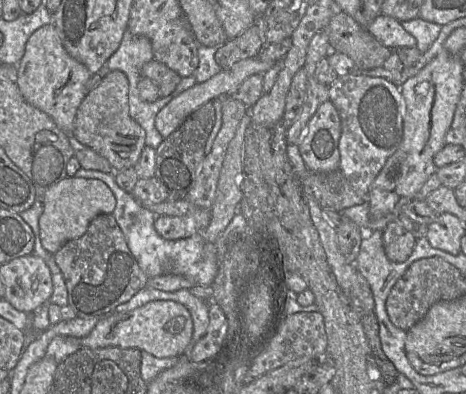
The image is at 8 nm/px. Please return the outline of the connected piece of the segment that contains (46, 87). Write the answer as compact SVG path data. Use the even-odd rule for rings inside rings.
M53 23L40 27L29 37L25 53L17 65L17 83L24 99L48 114L56 125L69 136L72 136L76 113L87 94L86 86L91 77L92 74L87 67L65 50Z

